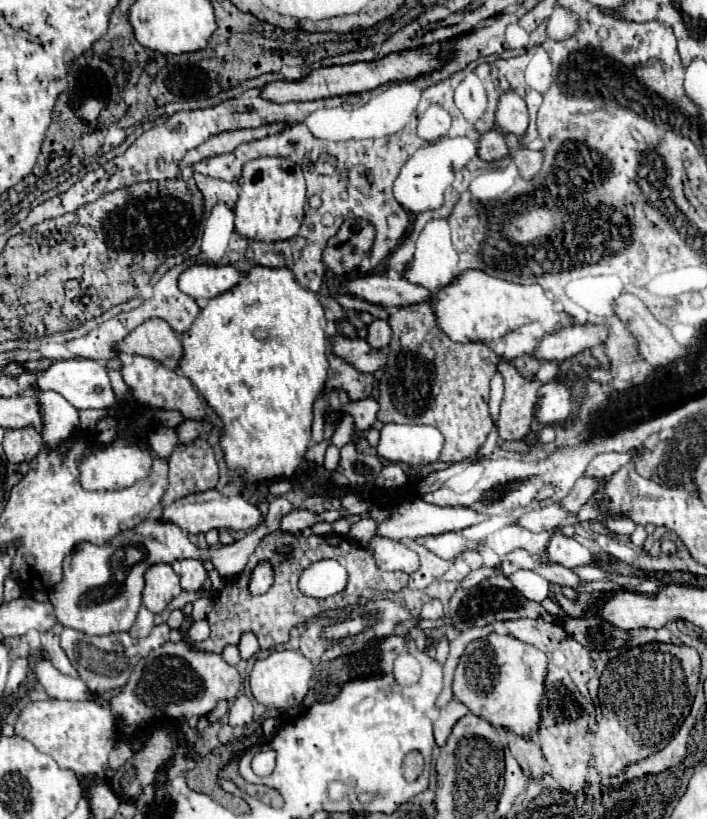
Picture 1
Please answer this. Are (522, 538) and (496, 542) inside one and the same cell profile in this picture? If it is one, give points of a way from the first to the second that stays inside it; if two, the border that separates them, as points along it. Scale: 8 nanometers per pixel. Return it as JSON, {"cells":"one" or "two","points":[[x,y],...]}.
{"cells":"one","points":[[509,538]]}

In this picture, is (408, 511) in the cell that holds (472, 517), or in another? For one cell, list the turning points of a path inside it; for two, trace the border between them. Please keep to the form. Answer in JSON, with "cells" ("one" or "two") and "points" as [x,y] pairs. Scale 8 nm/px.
{"cells":"one","points":[[440,518]]}

